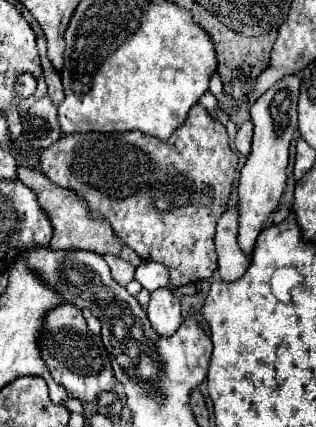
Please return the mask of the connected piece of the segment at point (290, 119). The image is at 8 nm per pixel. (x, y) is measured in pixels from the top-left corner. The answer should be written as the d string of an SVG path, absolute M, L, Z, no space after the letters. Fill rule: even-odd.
M287 75L265 91L251 107L251 121L255 125L253 149L247 157L239 175L239 247L249 259L255 247L255 239L265 227L269 215L277 211L281 195L287 185L287 163L289 163L289 143L297 129L297 99L299 99L299 79Z

